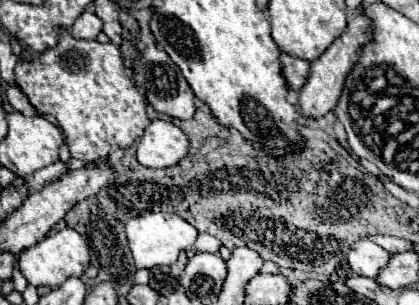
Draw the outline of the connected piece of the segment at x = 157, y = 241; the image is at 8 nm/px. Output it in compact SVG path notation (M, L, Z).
M150 212L146 216L136 216L126 222L126 236L130 244L130 252L134 256L136 268L154 268L162 264L174 264L180 250L186 250L194 244L194 238L198 236L198 230L188 224L178 214L166 214L166 212Z

